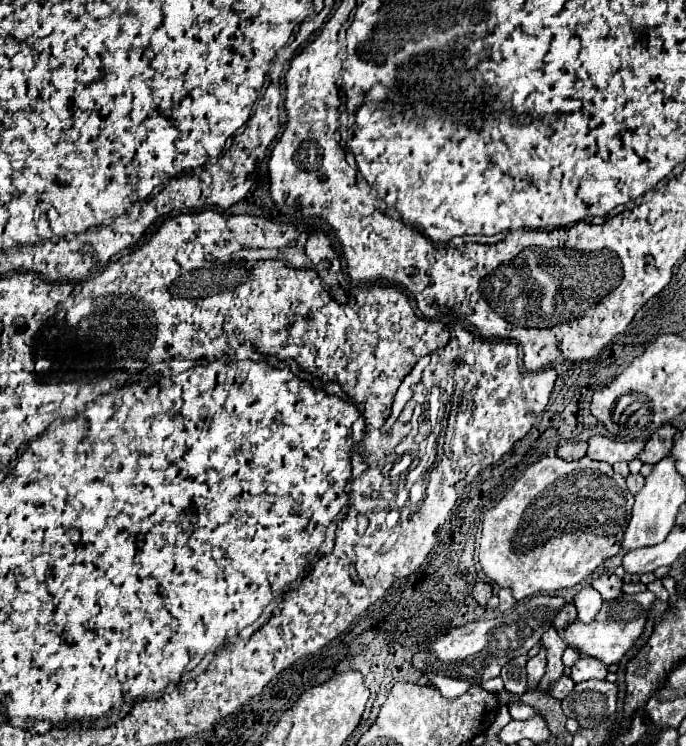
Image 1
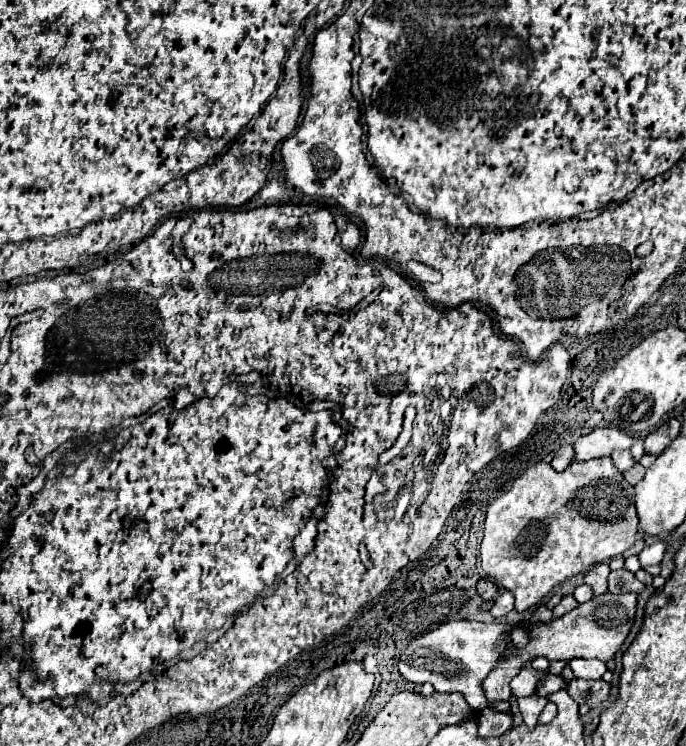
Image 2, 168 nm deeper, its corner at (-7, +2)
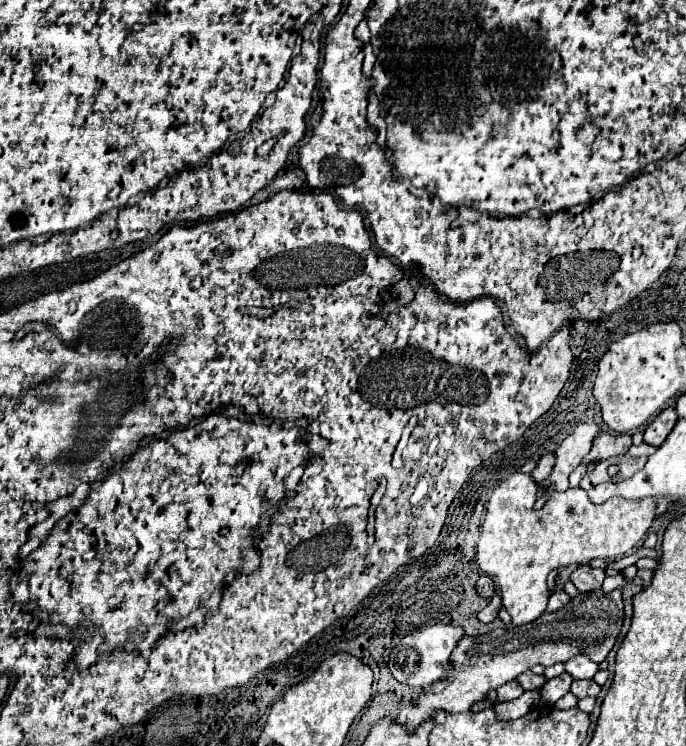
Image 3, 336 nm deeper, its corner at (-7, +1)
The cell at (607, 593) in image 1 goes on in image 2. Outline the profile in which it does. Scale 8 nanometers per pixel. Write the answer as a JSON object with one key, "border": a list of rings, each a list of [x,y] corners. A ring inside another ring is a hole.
{"border":[[[597,564],[585,574],[585,584],[593,588],[593,594],[605,594],[607,592],[607,576],[609,576],[609,566],[607,564]]]}

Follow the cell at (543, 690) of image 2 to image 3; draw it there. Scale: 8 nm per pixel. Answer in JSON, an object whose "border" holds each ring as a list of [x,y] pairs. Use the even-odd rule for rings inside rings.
{"border":[[[533,671],[521,673],[521,675],[517,677],[517,681],[521,683],[523,689],[529,689],[529,691],[539,691],[539,689],[547,683],[547,679],[545,679],[543,675],[533,675]]]}

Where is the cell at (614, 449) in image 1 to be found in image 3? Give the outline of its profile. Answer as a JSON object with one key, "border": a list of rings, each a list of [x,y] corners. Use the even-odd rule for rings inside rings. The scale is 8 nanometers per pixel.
{"border":[[[583,423],[579,425],[555,451],[557,463],[549,479],[540,482],[539,486],[545,484],[555,485],[557,491],[565,491],[569,487],[569,473],[583,461],[583,457],[591,451],[591,441],[601,433],[601,427],[597,423]]]}

